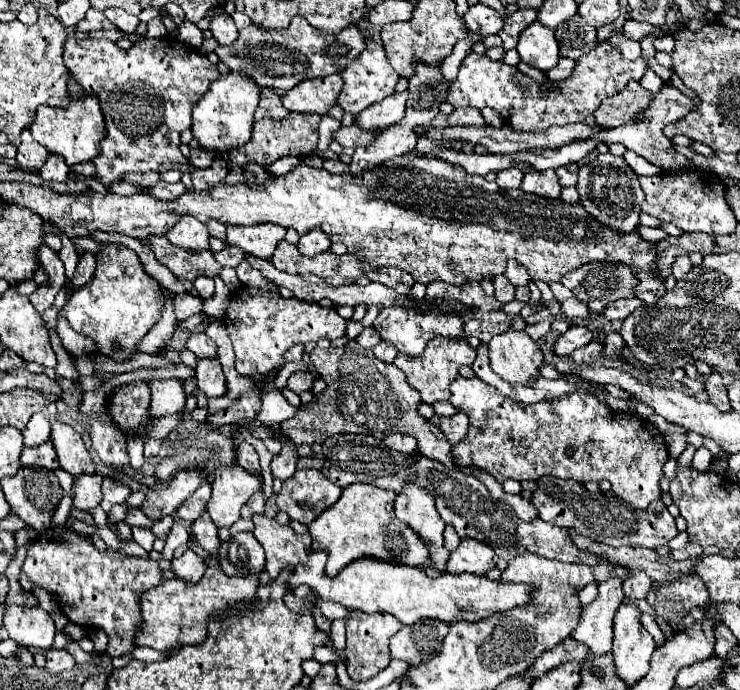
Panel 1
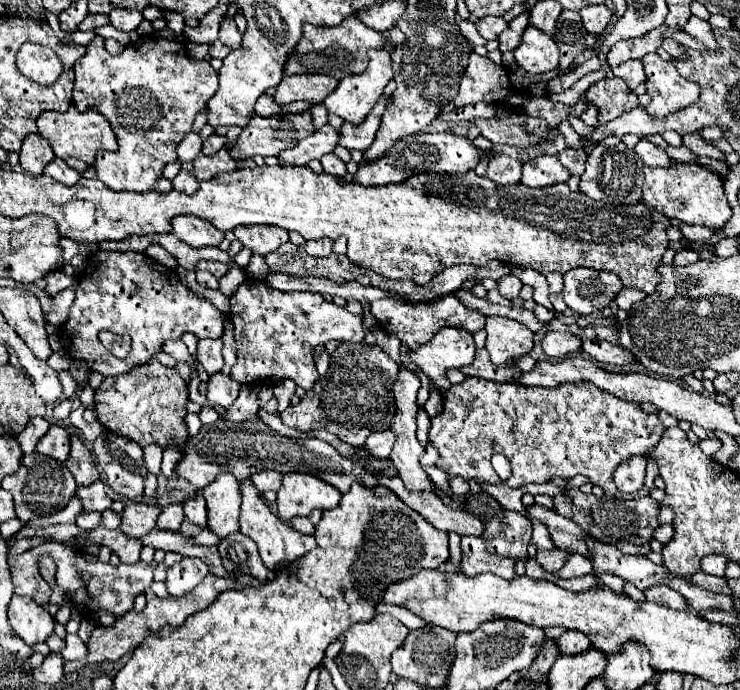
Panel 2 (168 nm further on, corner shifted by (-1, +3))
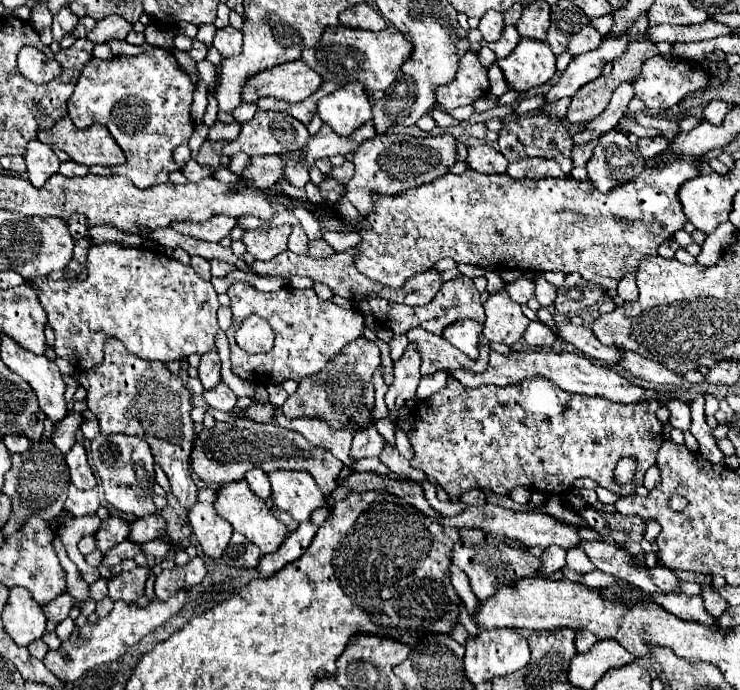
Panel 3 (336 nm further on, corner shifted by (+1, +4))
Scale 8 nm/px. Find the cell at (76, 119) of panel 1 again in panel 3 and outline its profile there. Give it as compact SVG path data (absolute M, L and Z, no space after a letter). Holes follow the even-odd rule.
M61 118L53 128L39 130L39 140L43 144L55 146L69 154L69 158L77 164L93 166L117 166L125 164L125 154L111 138L109 130L101 124L93 124L91 128L75 128L71 118Z

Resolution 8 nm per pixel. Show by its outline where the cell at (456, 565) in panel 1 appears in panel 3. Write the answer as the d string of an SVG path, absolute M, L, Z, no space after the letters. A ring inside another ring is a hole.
M459 530L459 534L461 538L453 548L453 564L459 566L469 576L469 582L477 600L483 602L491 598L495 590L499 590L501 586L513 586L521 578L539 576L539 570L543 564L539 558L531 556L527 550L513 548L501 538L485 534L483 530Z

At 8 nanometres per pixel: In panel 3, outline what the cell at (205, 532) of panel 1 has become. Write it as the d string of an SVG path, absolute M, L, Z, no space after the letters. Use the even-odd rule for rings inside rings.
M109 338L104 345L104 358L99 366L93 370L79 374L79 384L87 390L87 406L97 416L101 434L129 434L145 438L149 444L155 464L167 474L171 492L179 500L181 506L191 508L197 502L197 484L193 480L191 472L191 450L193 450L193 420L191 420L191 408L193 408L193 396L183 386L181 378L177 374L171 374L165 364L161 362L147 362L129 353L121 341L117 338Z

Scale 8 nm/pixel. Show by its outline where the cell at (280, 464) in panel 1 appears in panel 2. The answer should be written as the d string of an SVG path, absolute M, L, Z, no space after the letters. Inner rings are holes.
M261 471L261 473L255 473L253 477L253 483L259 491L277 491L281 487L281 481L283 481L283 473L279 471Z

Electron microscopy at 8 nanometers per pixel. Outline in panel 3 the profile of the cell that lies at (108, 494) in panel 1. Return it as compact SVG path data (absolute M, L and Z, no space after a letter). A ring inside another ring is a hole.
M73 484L69 486L69 496L65 500L65 510L73 516L89 516L99 508L99 492L93 490L77 490Z

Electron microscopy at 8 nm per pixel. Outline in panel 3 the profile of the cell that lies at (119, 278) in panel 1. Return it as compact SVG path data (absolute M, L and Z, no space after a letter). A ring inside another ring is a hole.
M107 242L91 246L85 280L51 280L45 276L33 278L31 284L49 316L49 326L55 332L55 354L69 360L77 370L89 370L103 362L103 344L109 336L121 340L131 354L163 364L183 360L189 354L205 354L215 346L213 338L219 330L219 300L213 284L203 280L189 264L181 264L161 252Z

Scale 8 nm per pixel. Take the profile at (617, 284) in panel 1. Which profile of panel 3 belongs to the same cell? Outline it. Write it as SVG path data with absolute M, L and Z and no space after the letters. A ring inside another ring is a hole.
M569 274L565 278L565 284L557 290L555 298L555 310L561 314L571 314L585 310L599 302L599 298L605 294L601 286L595 286L587 280L583 280L579 274Z

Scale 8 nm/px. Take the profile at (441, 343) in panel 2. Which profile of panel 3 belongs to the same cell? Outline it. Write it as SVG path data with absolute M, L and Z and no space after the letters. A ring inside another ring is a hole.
M463 318L463 320L457 320L455 324L447 326L443 332L443 338L447 342L451 342L455 348L459 348L463 354L467 354L469 358L477 358L481 330L483 330L483 322Z

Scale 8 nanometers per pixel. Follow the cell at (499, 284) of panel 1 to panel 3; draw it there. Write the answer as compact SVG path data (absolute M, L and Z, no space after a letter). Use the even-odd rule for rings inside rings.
M519 278L517 282L507 284L505 288L507 288L511 300L515 300L517 304L527 304L527 300L533 298L533 286L535 286L533 280L529 280L529 278Z

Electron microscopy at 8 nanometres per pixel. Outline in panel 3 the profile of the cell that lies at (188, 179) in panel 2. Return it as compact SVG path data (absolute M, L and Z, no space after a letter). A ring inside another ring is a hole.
M191 158L191 160L185 164L185 168L183 168L183 174L187 176L189 182L199 182L199 180L203 180L203 178L207 178L207 176L211 176L213 173L213 168L201 166L197 164L193 158Z

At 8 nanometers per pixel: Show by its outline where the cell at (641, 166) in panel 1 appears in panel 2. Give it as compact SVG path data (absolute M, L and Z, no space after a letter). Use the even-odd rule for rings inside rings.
M641 139L635 147L635 155L647 165L647 167L667 167L667 163L671 163L671 159L667 157L667 153L663 149L659 149L657 145L649 143L647 139Z

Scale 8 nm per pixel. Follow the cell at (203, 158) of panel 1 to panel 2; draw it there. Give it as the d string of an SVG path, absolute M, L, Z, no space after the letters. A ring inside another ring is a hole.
M215 133L215 135L211 135L209 139L203 141L203 149L201 149L201 153L207 155L207 157L209 157L209 155L215 155L223 145L225 145L225 137Z

